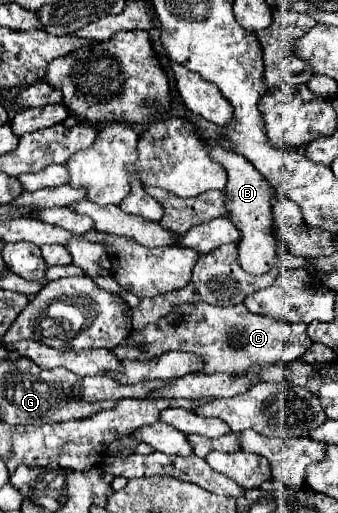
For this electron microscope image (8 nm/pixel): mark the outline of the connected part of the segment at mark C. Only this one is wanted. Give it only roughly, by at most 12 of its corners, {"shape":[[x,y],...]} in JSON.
{"shape":[[243,304],[175,306],[111,352],[191,352],[195,374],[243,376],[313,344],[303,322]]}

